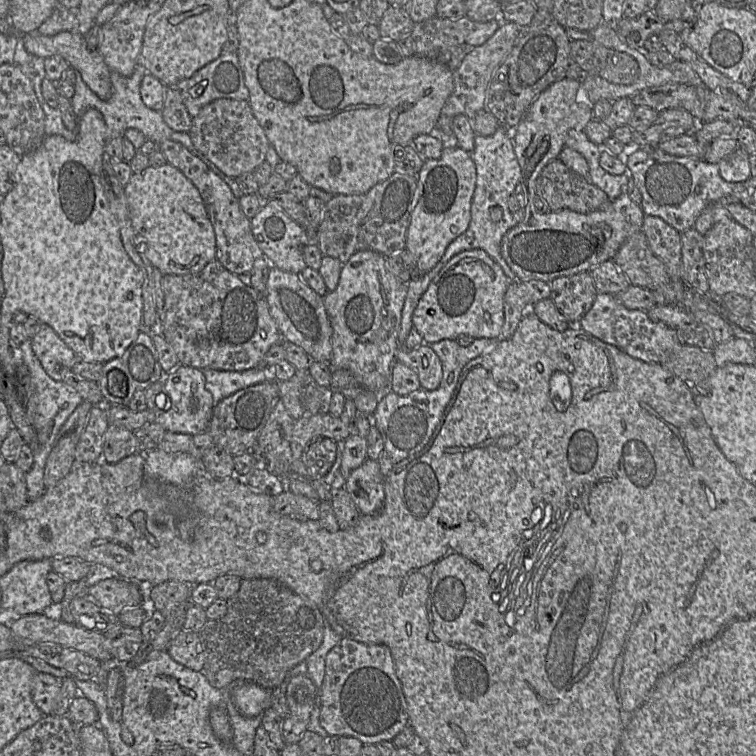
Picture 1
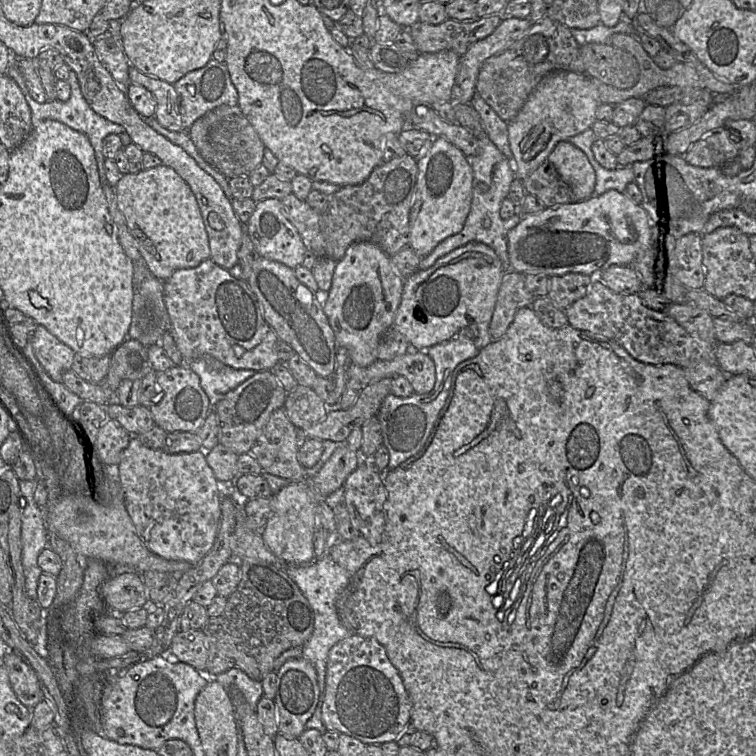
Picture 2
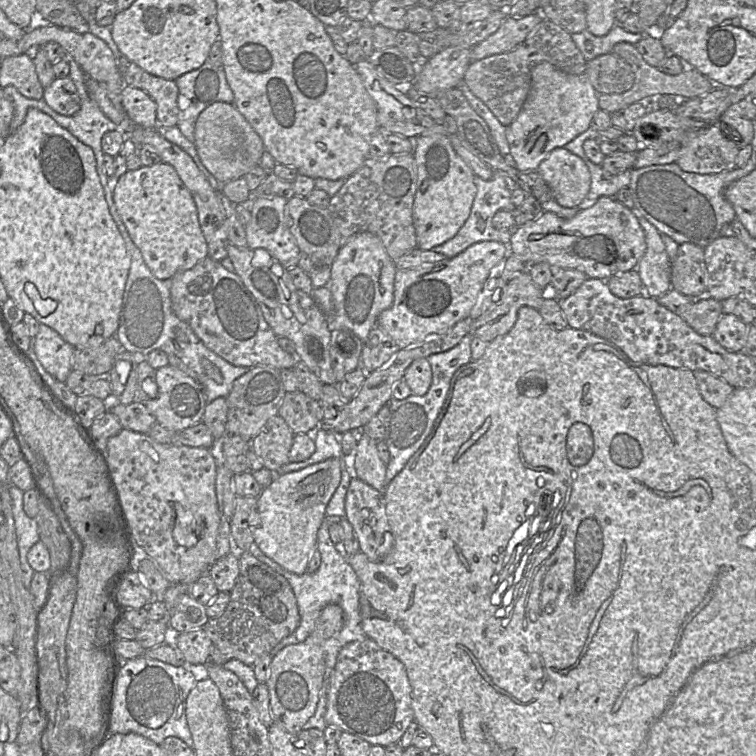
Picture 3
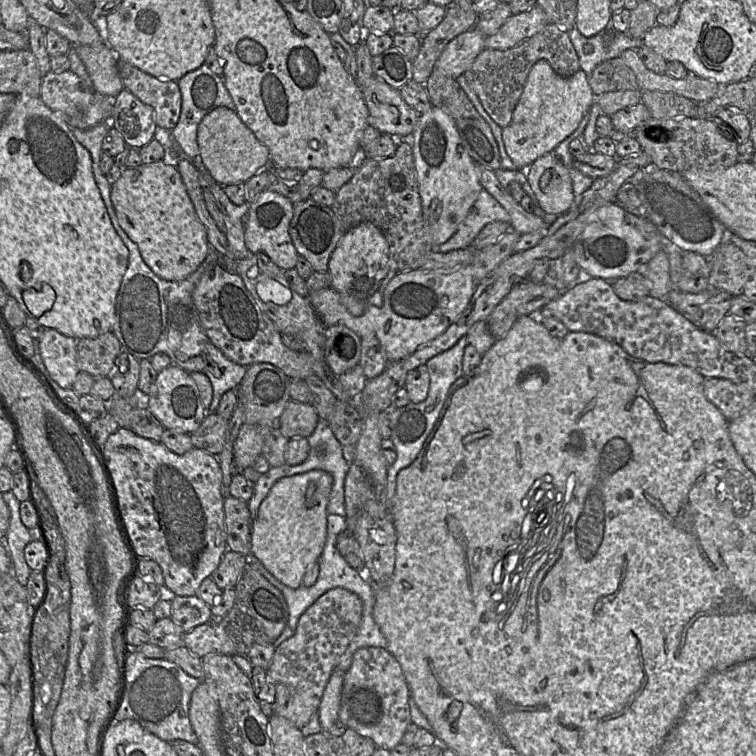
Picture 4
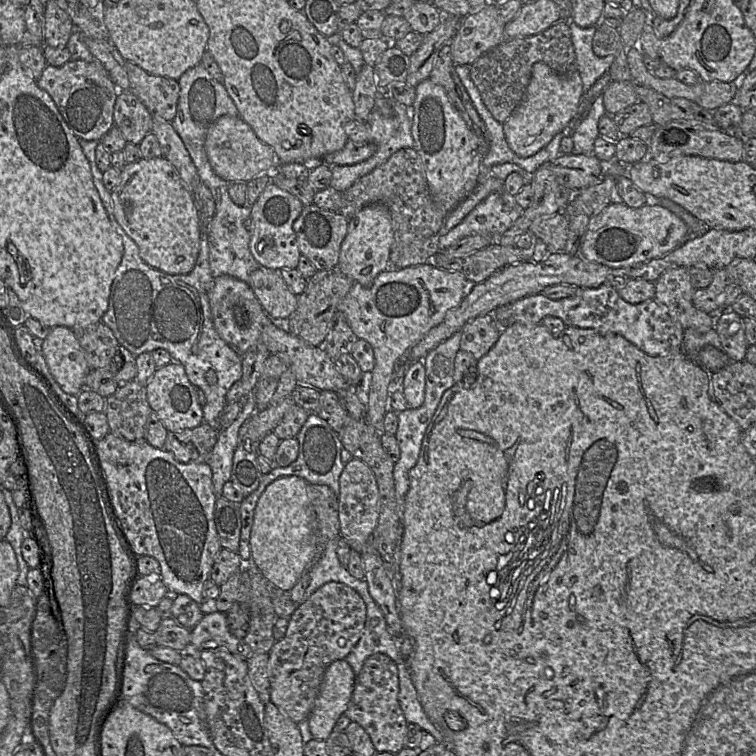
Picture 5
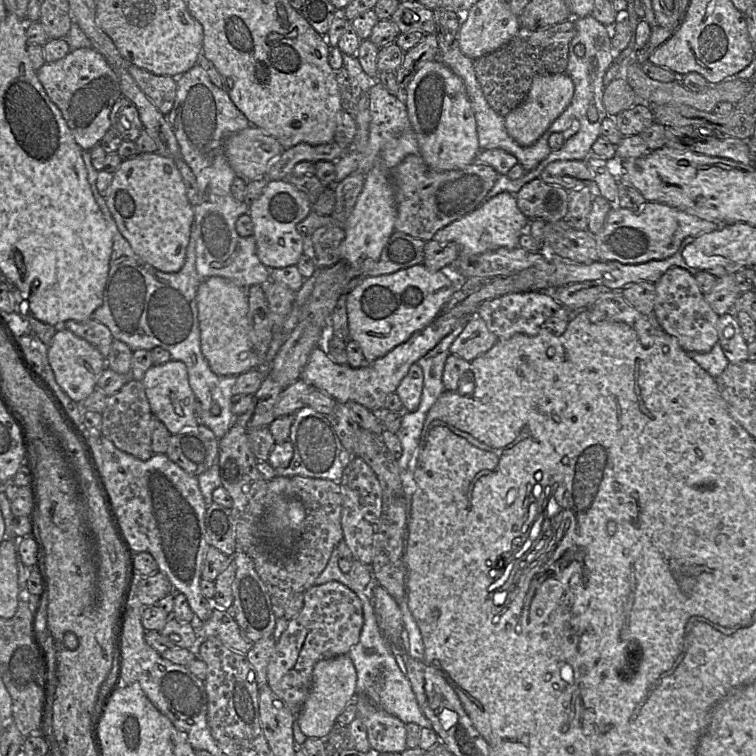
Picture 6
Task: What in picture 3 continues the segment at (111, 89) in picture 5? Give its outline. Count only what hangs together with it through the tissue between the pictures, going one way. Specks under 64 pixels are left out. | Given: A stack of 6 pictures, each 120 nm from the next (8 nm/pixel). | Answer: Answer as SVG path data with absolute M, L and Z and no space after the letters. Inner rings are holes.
M69 75L64 78L55 78L44 89L43 100L55 112L65 116L73 116L81 107L77 88Z

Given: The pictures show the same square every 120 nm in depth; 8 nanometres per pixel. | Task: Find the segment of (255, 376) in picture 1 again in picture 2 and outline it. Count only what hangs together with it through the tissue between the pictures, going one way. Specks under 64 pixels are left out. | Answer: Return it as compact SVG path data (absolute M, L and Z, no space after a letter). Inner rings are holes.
M211 356L197 359L189 363L188 367L200 377L200 385L212 407L229 391L256 373L252 369L233 368Z

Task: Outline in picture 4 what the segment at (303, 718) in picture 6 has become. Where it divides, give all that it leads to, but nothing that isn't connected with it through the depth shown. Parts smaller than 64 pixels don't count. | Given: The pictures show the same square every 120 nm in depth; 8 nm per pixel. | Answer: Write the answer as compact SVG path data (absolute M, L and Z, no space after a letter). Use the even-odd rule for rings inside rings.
M335 669L324 689L317 711L323 732L328 732L339 720L338 713L340 709L344 675L344 671Z

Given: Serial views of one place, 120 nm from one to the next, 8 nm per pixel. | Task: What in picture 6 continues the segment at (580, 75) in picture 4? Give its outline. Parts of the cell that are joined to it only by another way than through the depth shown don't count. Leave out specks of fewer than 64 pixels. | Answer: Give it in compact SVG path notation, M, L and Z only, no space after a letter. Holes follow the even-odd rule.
M566 73L536 74L526 98L505 117L509 136L520 146L533 145L569 106L574 90L573 80Z

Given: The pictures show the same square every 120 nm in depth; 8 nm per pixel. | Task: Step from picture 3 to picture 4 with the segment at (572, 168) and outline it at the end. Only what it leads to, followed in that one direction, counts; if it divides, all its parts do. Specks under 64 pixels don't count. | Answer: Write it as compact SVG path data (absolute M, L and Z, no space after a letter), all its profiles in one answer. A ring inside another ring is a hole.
M554 152L537 158L526 169L526 175L543 211L561 215L572 206L574 193L570 169Z

